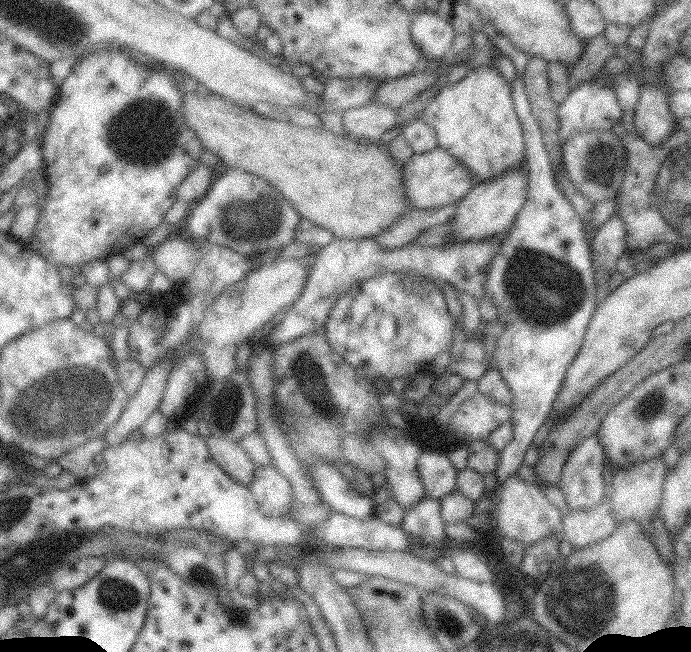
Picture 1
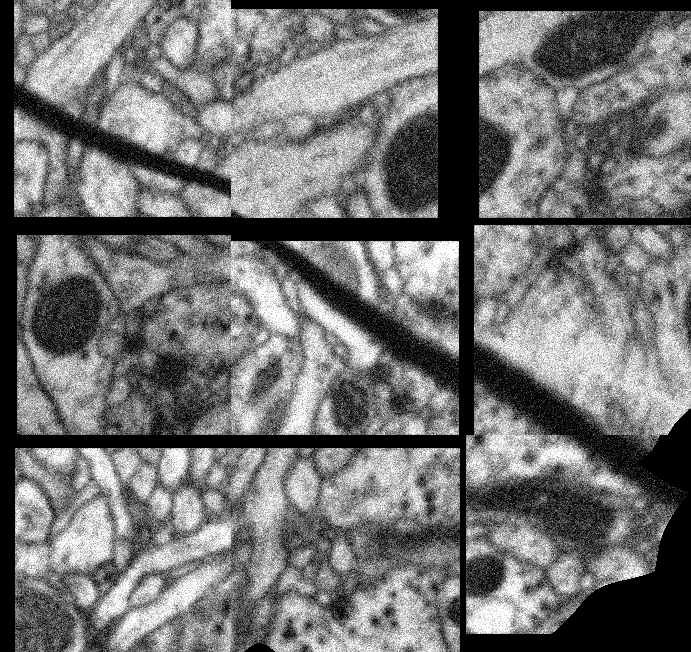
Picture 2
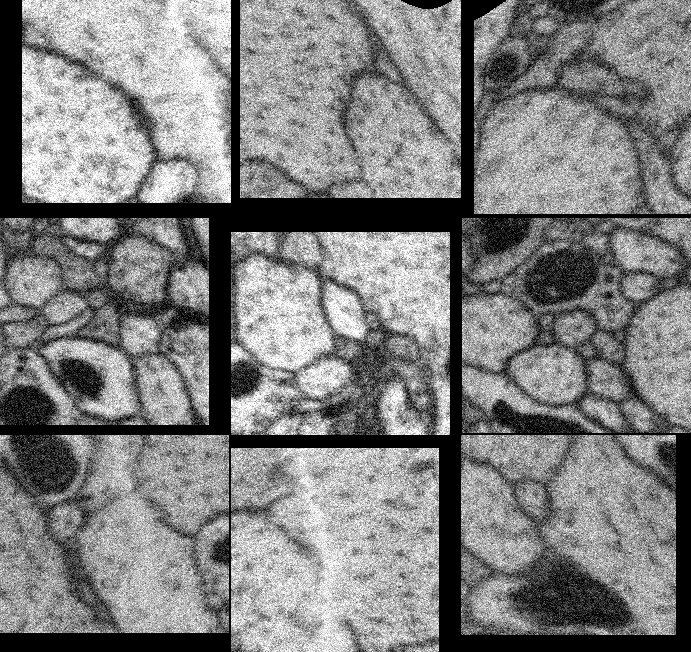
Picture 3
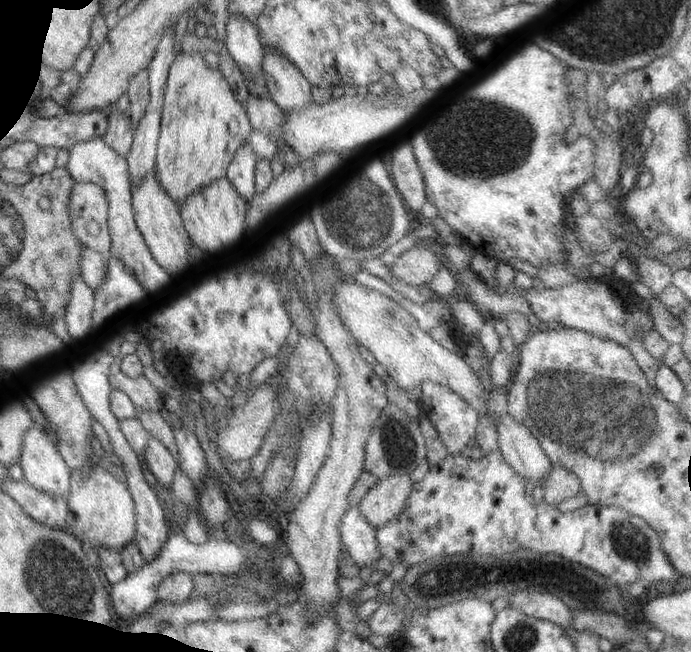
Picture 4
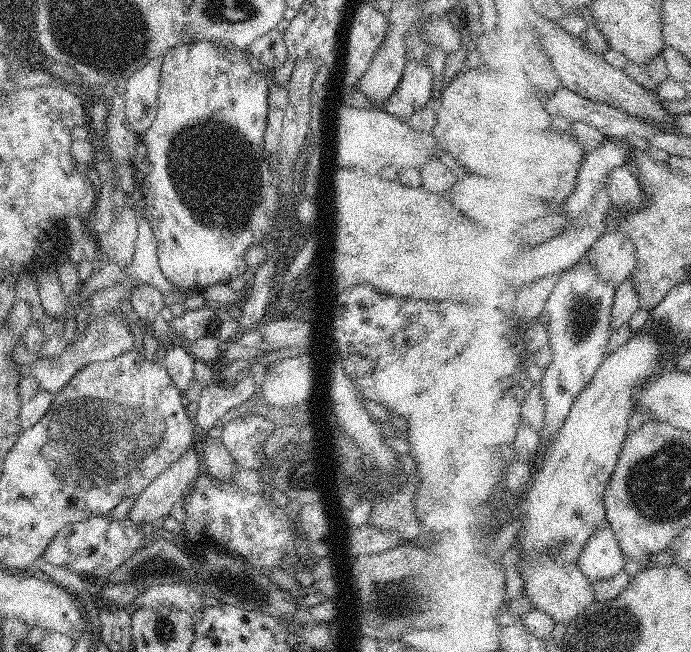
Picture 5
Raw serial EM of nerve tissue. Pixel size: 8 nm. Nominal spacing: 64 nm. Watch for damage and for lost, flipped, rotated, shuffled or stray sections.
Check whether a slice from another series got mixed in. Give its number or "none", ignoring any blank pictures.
3

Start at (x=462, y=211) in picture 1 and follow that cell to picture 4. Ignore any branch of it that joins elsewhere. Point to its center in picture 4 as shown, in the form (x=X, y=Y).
(x=158, y=220)

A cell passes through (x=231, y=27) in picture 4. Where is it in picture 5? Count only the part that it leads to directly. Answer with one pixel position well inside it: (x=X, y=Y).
(x=417, y=86)

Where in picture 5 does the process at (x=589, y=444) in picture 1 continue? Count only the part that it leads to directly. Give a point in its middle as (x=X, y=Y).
(x=603, y=558)

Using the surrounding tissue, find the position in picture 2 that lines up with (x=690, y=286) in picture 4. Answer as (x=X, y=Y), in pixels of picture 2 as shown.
(x=649, y=246)

